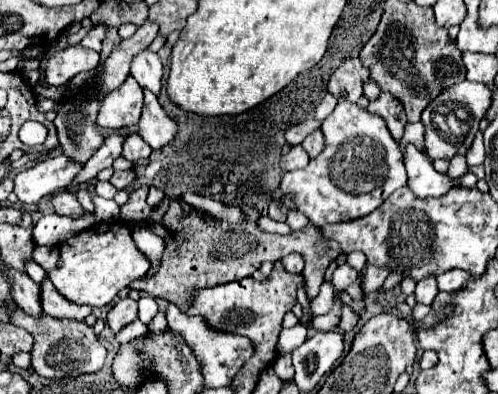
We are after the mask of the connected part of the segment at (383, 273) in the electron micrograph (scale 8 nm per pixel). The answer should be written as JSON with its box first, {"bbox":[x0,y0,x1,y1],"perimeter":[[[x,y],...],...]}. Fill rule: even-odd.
{"bbox":[361,265,390,295],"perimeter":[[[368,265],[361,284],[364,294],[367,295],[380,289],[389,274],[390,271],[387,268],[377,268]]]}

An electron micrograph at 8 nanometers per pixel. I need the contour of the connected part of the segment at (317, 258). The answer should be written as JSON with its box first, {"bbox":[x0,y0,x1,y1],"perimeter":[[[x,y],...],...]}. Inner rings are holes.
{"bbox":[130,198,340,310],"perimeter":[[[162,198],[158,206],[154,206],[150,218],[146,220],[148,228],[162,236],[166,242],[166,248],[162,252],[160,268],[154,274],[146,274],[140,280],[134,280],[130,284],[132,290],[146,292],[154,298],[164,298],[168,302],[174,302],[180,310],[186,308],[188,298],[192,290],[196,288],[208,288],[218,286],[234,280],[242,280],[246,276],[252,276],[260,268],[262,262],[276,262],[284,258],[290,252],[302,254],[306,262],[306,294],[308,300],[316,298],[320,292],[320,286],[324,282],[324,272],[328,264],[340,256],[340,246],[334,240],[324,238],[322,230],[314,224],[308,224],[300,232],[290,232],[288,236],[282,234],[268,234],[258,228],[260,212],[248,204],[236,204],[244,212],[244,222],[230,224],[222,218],[216,218],[212,214],[200,212],[192,208],[182,198]]]}

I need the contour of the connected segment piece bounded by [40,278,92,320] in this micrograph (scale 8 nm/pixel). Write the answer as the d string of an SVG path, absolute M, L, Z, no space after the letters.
M44 278L44 282L40 284L40 298L42 298L42 312L48 316L54 316L54 318L84 320L92 312L90 306L76 306L76 304L68 302L66 298L62 298L58 294L58 290L54 290L54 286L48 278Z

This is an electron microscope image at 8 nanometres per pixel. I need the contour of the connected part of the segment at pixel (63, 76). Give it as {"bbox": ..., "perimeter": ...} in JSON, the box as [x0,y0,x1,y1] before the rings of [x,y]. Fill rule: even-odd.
{"bbox":[44,44,100,86],"perimeter":[[[80,44],[66,46],[64,50],[52,54],[46,62],[44,80],[50,86],[64,86],[70,82],[76,74],[94,70],[100,62],[100,54],[88,48],[82,48]]]}

